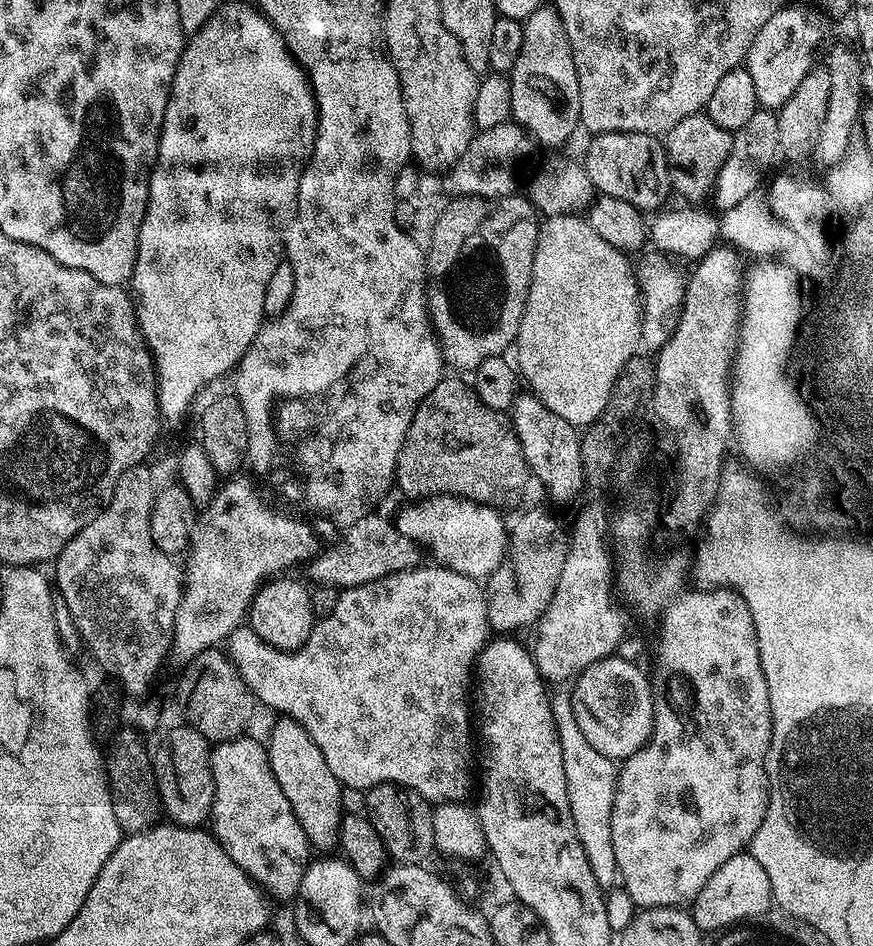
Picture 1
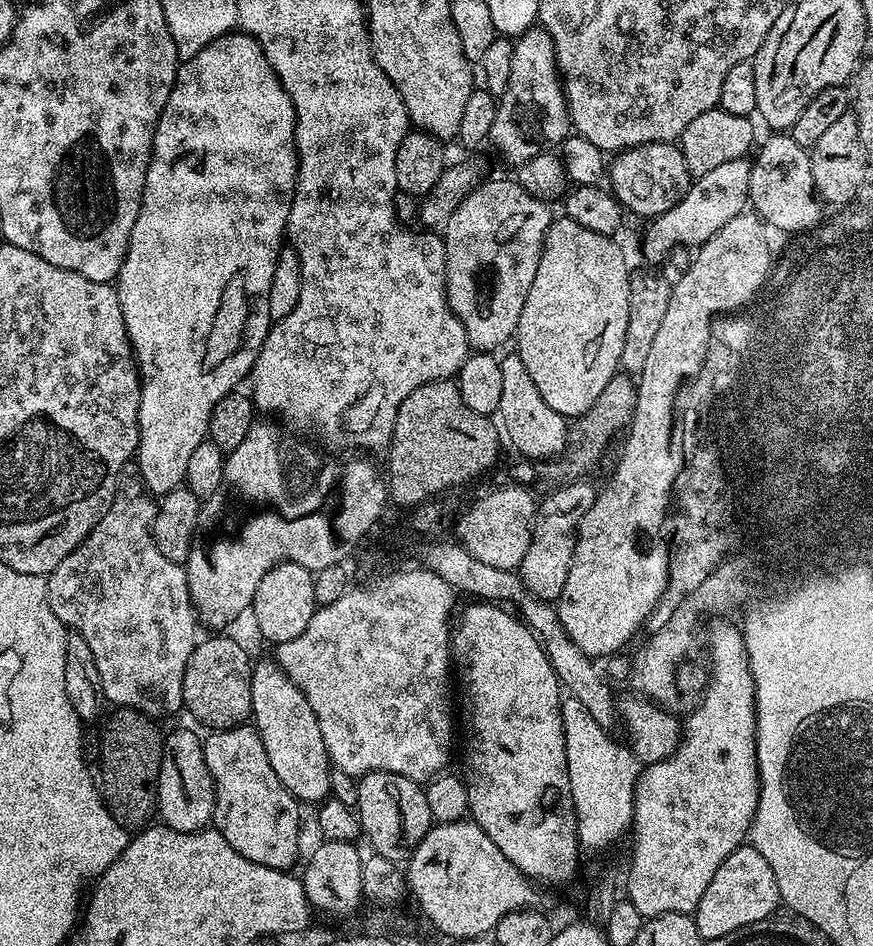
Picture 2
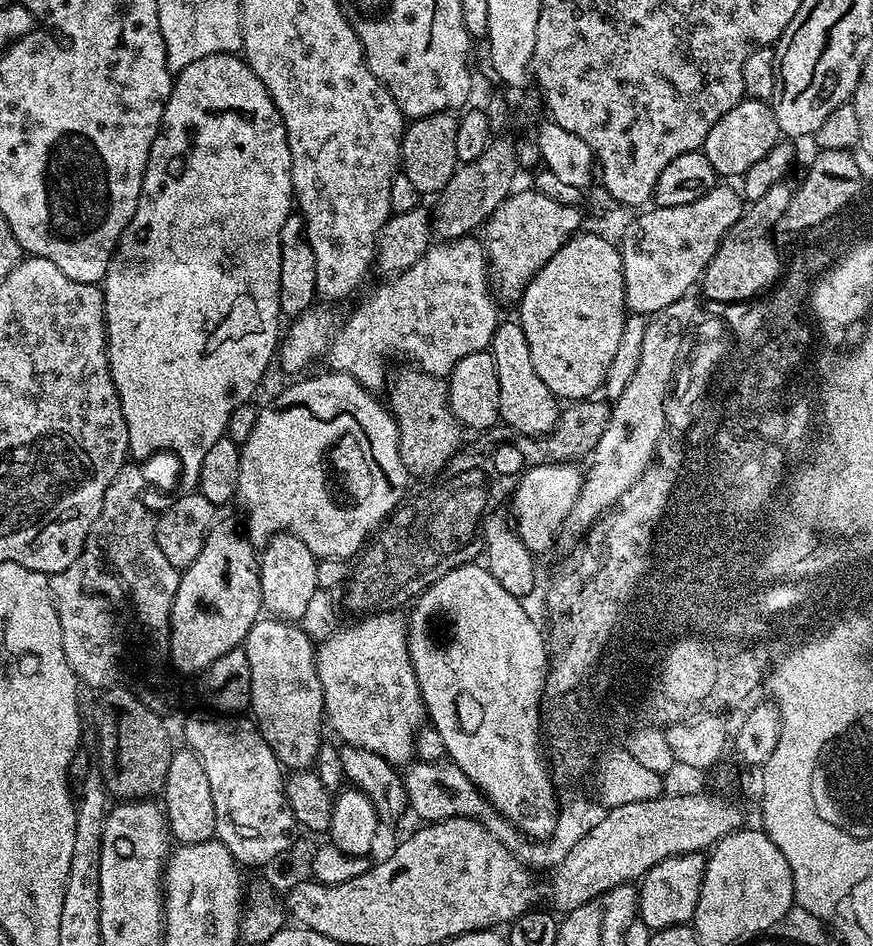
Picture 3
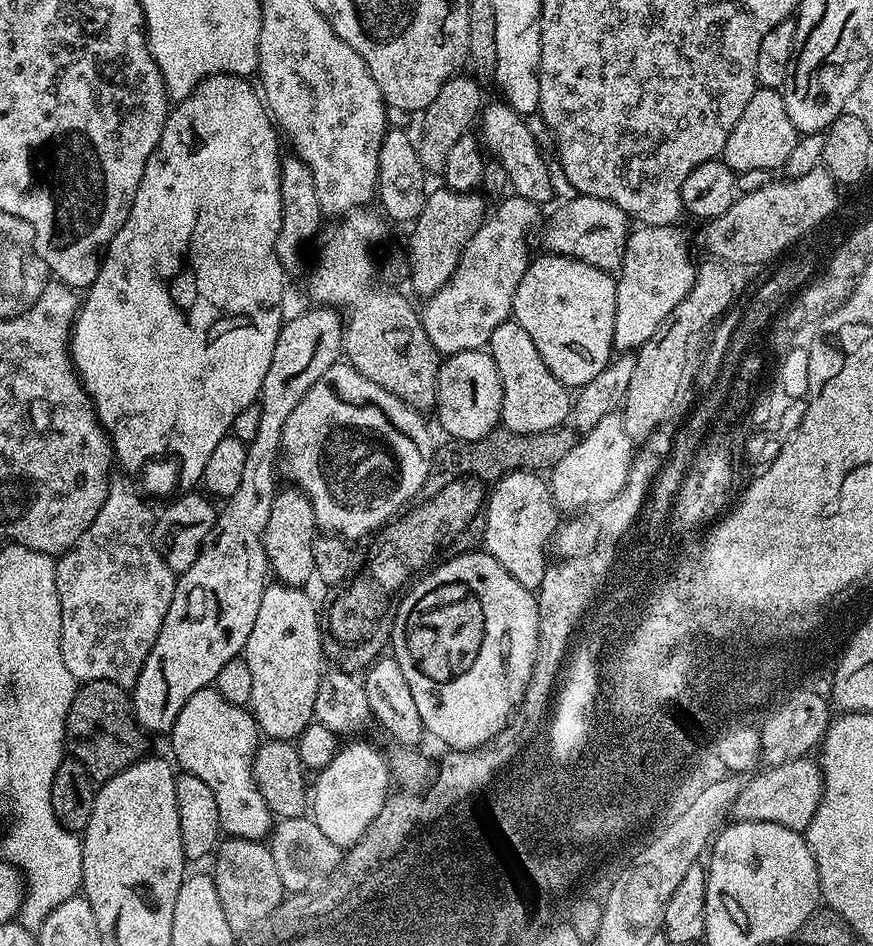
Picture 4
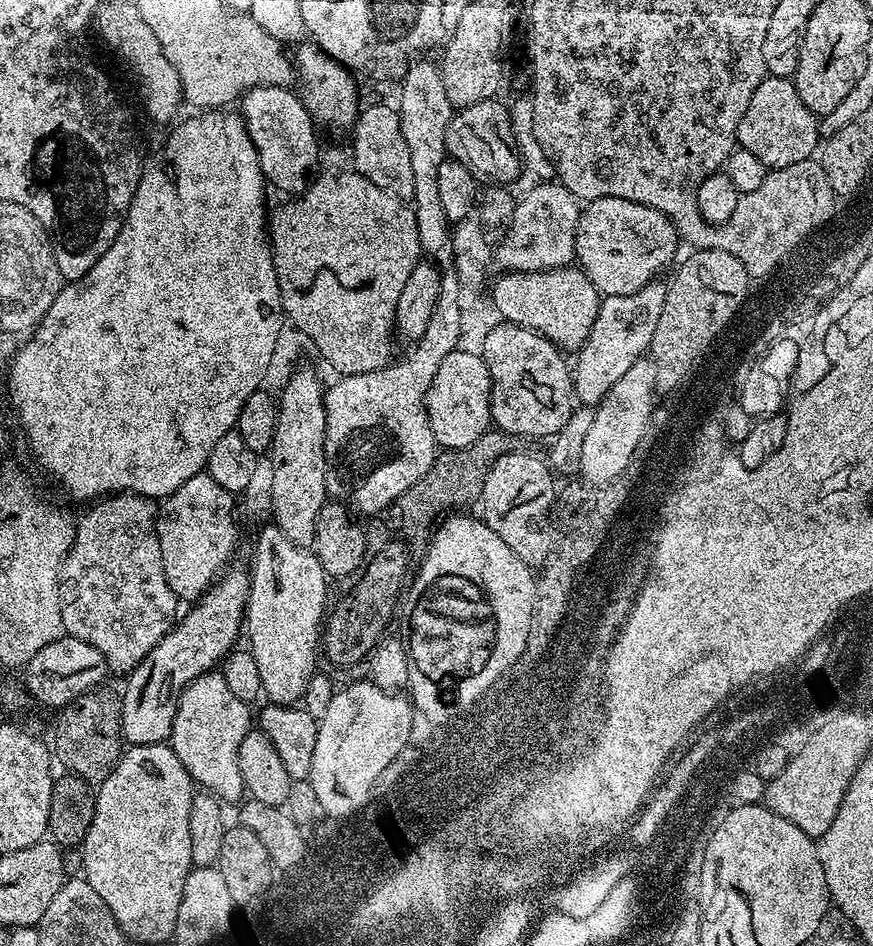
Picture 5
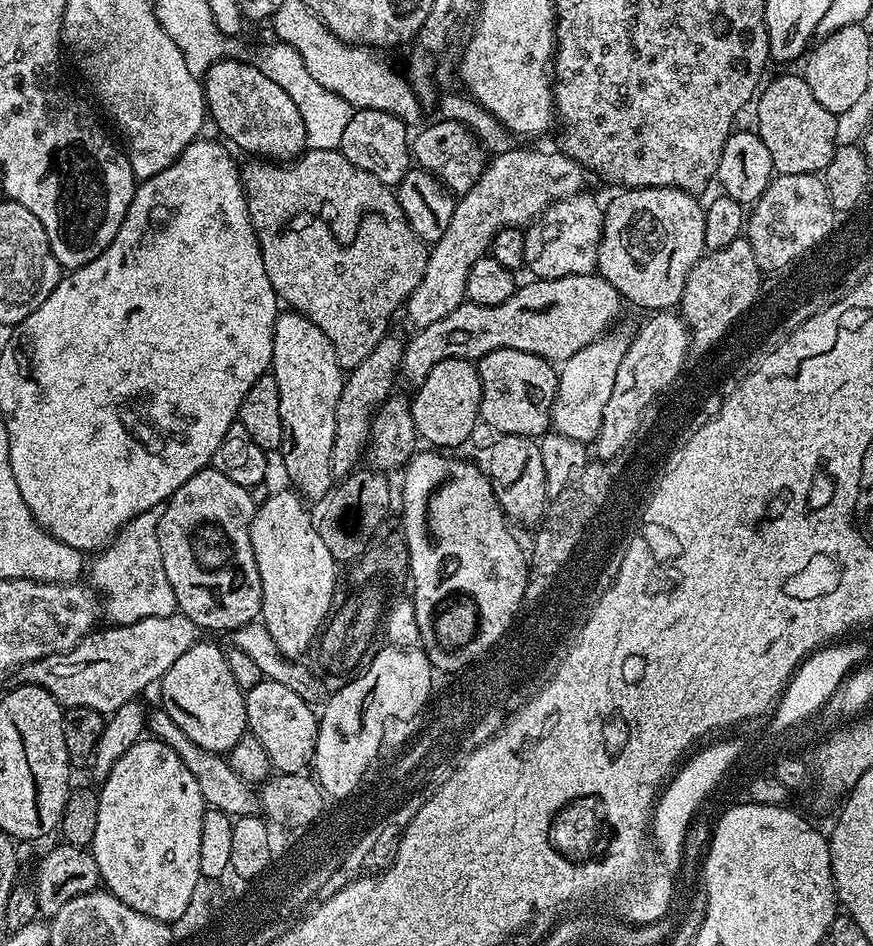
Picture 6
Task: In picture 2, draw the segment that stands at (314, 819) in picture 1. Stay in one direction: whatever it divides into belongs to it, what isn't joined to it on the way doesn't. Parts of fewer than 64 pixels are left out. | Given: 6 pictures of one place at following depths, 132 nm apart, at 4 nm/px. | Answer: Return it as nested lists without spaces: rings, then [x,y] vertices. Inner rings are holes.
[[[257,659],[253,663],[250,720],[262,738],[262,746],[266,746],[266,758],[270,758],[274,774],[278,774],[278,782],[305,805],[316,806],[329,799],[334,769],[328,759],[326,742],[322,742],[322,730],[318,730],[318,718],[314,718],[306,694],[302,694],[275,659]]]

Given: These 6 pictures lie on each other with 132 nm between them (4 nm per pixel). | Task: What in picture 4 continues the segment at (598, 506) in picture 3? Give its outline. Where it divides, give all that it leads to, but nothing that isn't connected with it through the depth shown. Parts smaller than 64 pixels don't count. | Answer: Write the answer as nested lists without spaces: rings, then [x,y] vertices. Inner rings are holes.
[[[705,262],[704,265],[701,263],[697,267],[690,294],[686,294],[686,298],[682,298],[682,302],[678,302],[678,306],[674,306],[674,310],[670,310],[666,322],[662,322],[662,326],[658,326],[658,330],[654,330],[654,334],[650,334],[650,338],[646,338],[646,342],[636,352],[634,374],[630,378],[630,390],[626,390],[626,398],[622,405],[626,434],[630,434],[633,442],[649,440],[652,432],[664,420],[673,415],[676,399],[691,364],[692,345],[699,343],[699,334],[704,327],[707,327],[708,320],[715,316],[717,312],[720,312],[724,304],[727,304],[728,293],[728,280],[727,276],[724,276],[724,272],[714,267],[712,262]]]

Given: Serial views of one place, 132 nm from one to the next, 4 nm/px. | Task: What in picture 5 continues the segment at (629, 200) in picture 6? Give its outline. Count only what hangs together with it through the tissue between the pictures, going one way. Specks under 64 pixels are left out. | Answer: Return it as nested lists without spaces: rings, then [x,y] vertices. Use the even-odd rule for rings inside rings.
[[[603,196],[597,200],[587,201],[580,213],[580,221],[576,227],[575,263],[580,271],[586,273],[601,297],[625,296],[642,290],[642,286],[653,283],[656,276],[672,259],[675,261],[678,237],[676,228],[670,218],[658,210],[642,206],[626,198],[610,198]]]

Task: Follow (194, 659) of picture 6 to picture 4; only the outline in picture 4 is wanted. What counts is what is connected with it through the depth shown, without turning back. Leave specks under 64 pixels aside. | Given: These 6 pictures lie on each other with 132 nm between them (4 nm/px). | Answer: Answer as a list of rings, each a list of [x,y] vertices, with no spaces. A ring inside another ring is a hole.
[[[215,687],[203,688],[178,710],[170,739],[175,763],[210,786],[214,802],[218,802],[221,829],[228,836],[263,841],[274,827],[274,817],[266,806],[266,798],[262,798],[258,790],[252,769],[262,733],[251,711],[234,702],[226,702]]]

